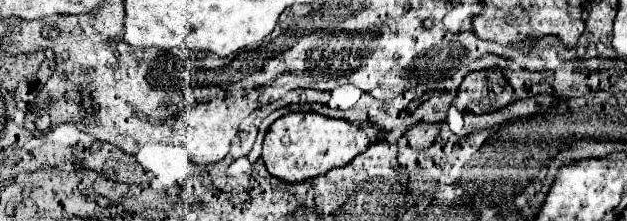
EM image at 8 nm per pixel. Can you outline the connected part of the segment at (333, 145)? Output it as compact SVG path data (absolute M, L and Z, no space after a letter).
M292 112L278 118L266 132L262 144L262 162L268 172L284 182L296 184L320 174L326 174L332 168L346 166L356 154L364 152L370 144L382 140L384 134L376 132L372 126L356 128L344 120L332 120L314 112Z

